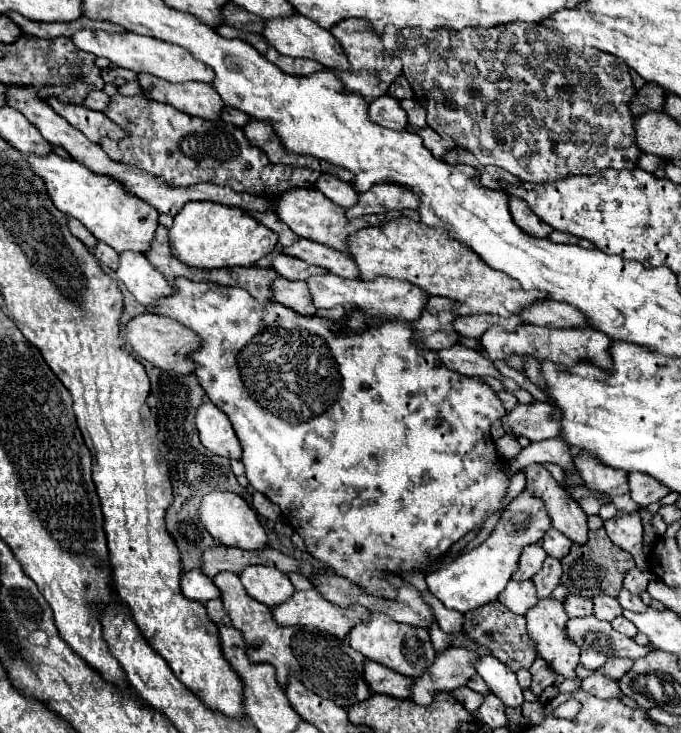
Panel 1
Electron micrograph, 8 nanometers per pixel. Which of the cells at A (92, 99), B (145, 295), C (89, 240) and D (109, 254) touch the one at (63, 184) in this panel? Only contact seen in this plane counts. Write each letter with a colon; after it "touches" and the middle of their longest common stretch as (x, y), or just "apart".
A: apart
B: touches (131, 250)
C: touches (84, 227)
D: touches (108, 245)

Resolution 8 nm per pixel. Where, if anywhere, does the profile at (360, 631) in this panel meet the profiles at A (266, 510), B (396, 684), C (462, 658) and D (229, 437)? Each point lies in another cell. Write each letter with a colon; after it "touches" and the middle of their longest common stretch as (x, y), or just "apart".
A: apart
B: touches (390, 668)
C: touches (427, 667)
D: apart

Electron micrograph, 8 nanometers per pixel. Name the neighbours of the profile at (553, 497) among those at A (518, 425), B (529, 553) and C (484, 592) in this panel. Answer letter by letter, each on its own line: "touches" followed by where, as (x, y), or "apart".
A: apart
B: apart
C: touches (542, 505)

